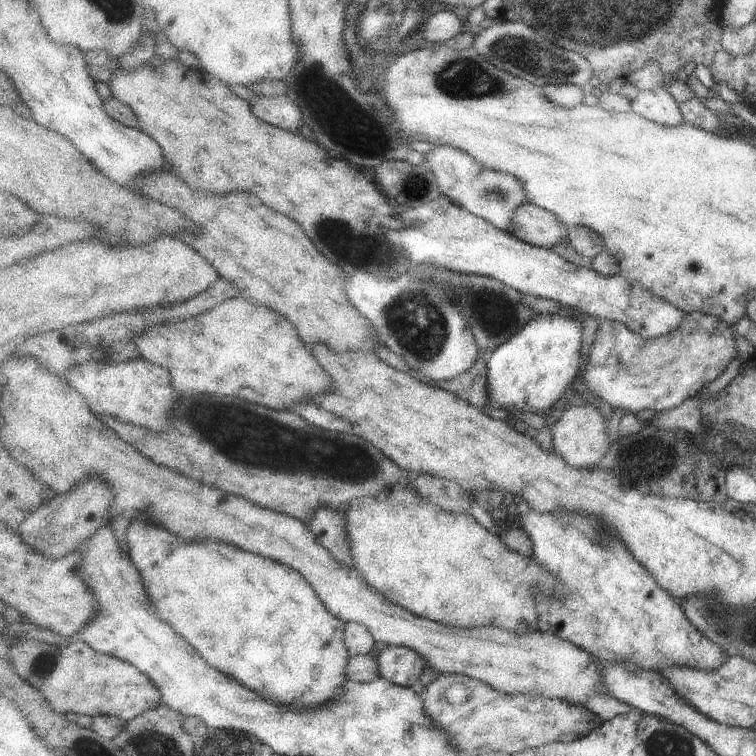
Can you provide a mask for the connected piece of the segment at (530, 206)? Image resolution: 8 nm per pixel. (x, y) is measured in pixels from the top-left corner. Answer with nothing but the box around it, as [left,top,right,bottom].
[513,202,569,251]

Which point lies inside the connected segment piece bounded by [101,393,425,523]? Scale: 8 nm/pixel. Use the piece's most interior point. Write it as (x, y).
(281, 462)

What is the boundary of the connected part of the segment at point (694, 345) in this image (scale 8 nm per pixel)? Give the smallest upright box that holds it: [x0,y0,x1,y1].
[584,311,738,414]

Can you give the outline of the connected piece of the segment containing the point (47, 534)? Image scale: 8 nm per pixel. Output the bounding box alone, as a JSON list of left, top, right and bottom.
[19,479,114,559]

